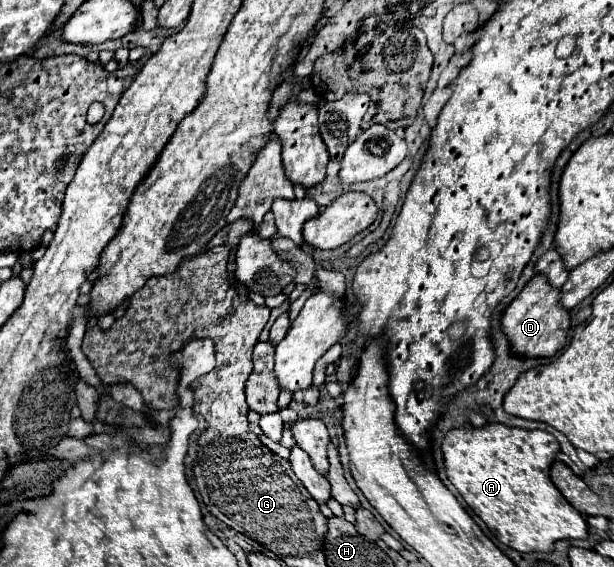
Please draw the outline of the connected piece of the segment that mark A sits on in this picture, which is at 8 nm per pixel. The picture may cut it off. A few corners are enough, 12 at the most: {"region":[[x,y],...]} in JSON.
{"region":[[446,433],[450,483],[504,545],[586,539],[552,433]]}

